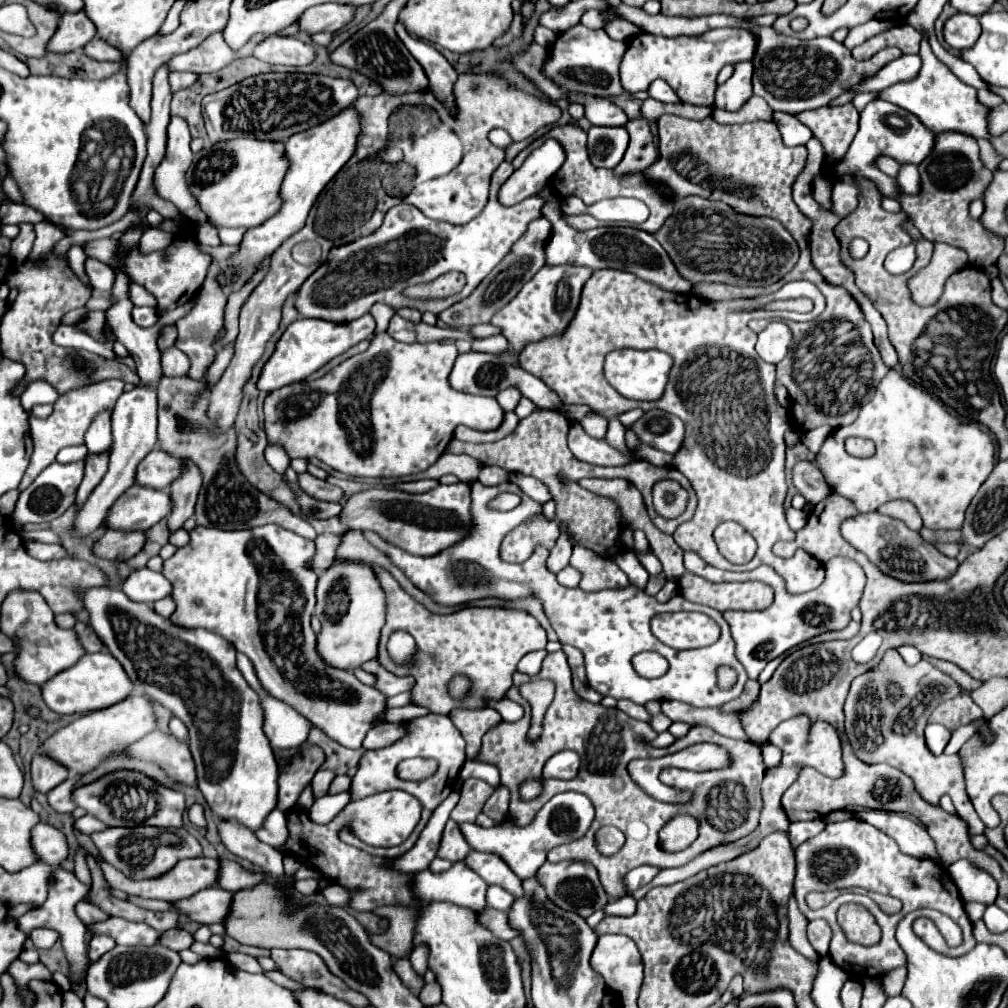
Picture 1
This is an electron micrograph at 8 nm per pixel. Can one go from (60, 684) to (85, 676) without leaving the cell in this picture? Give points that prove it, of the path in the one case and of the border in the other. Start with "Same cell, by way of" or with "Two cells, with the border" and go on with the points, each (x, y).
Same cell, by way of (70, 675)

